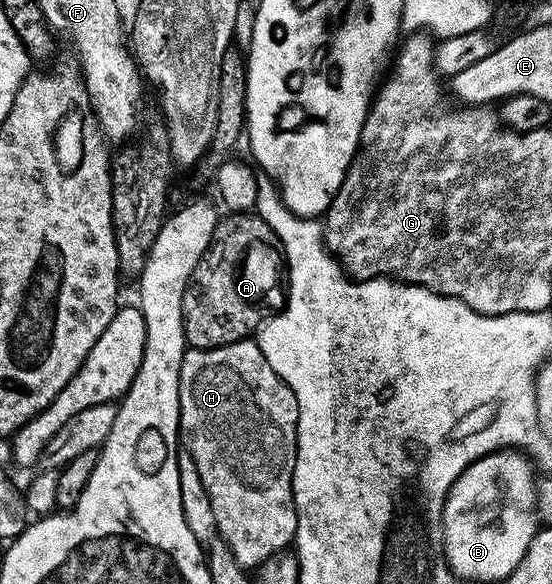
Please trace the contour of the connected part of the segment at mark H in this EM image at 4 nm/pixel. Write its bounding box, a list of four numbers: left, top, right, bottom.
[178,339,298,567]

